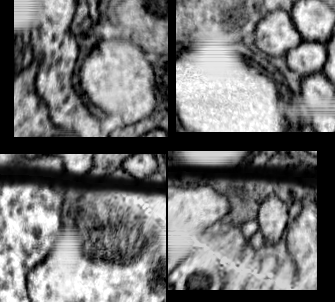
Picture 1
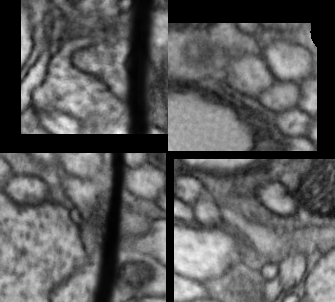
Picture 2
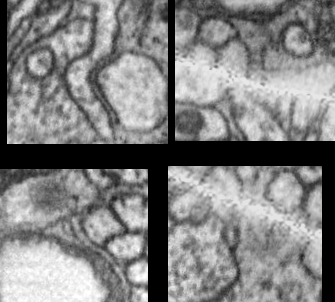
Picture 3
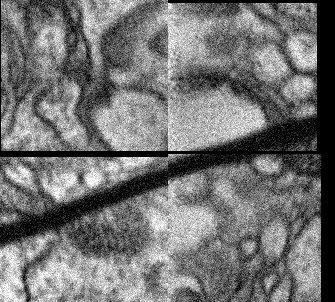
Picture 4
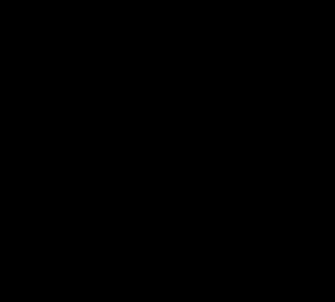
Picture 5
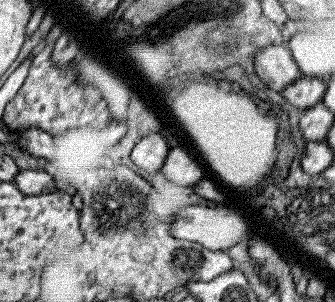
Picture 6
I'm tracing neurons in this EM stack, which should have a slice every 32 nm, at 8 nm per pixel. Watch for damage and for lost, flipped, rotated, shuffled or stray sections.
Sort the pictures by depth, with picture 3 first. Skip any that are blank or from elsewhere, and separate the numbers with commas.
3, 6, 2, 4, 1

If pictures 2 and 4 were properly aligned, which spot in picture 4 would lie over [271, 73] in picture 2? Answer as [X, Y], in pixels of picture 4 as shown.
[293, 66]

